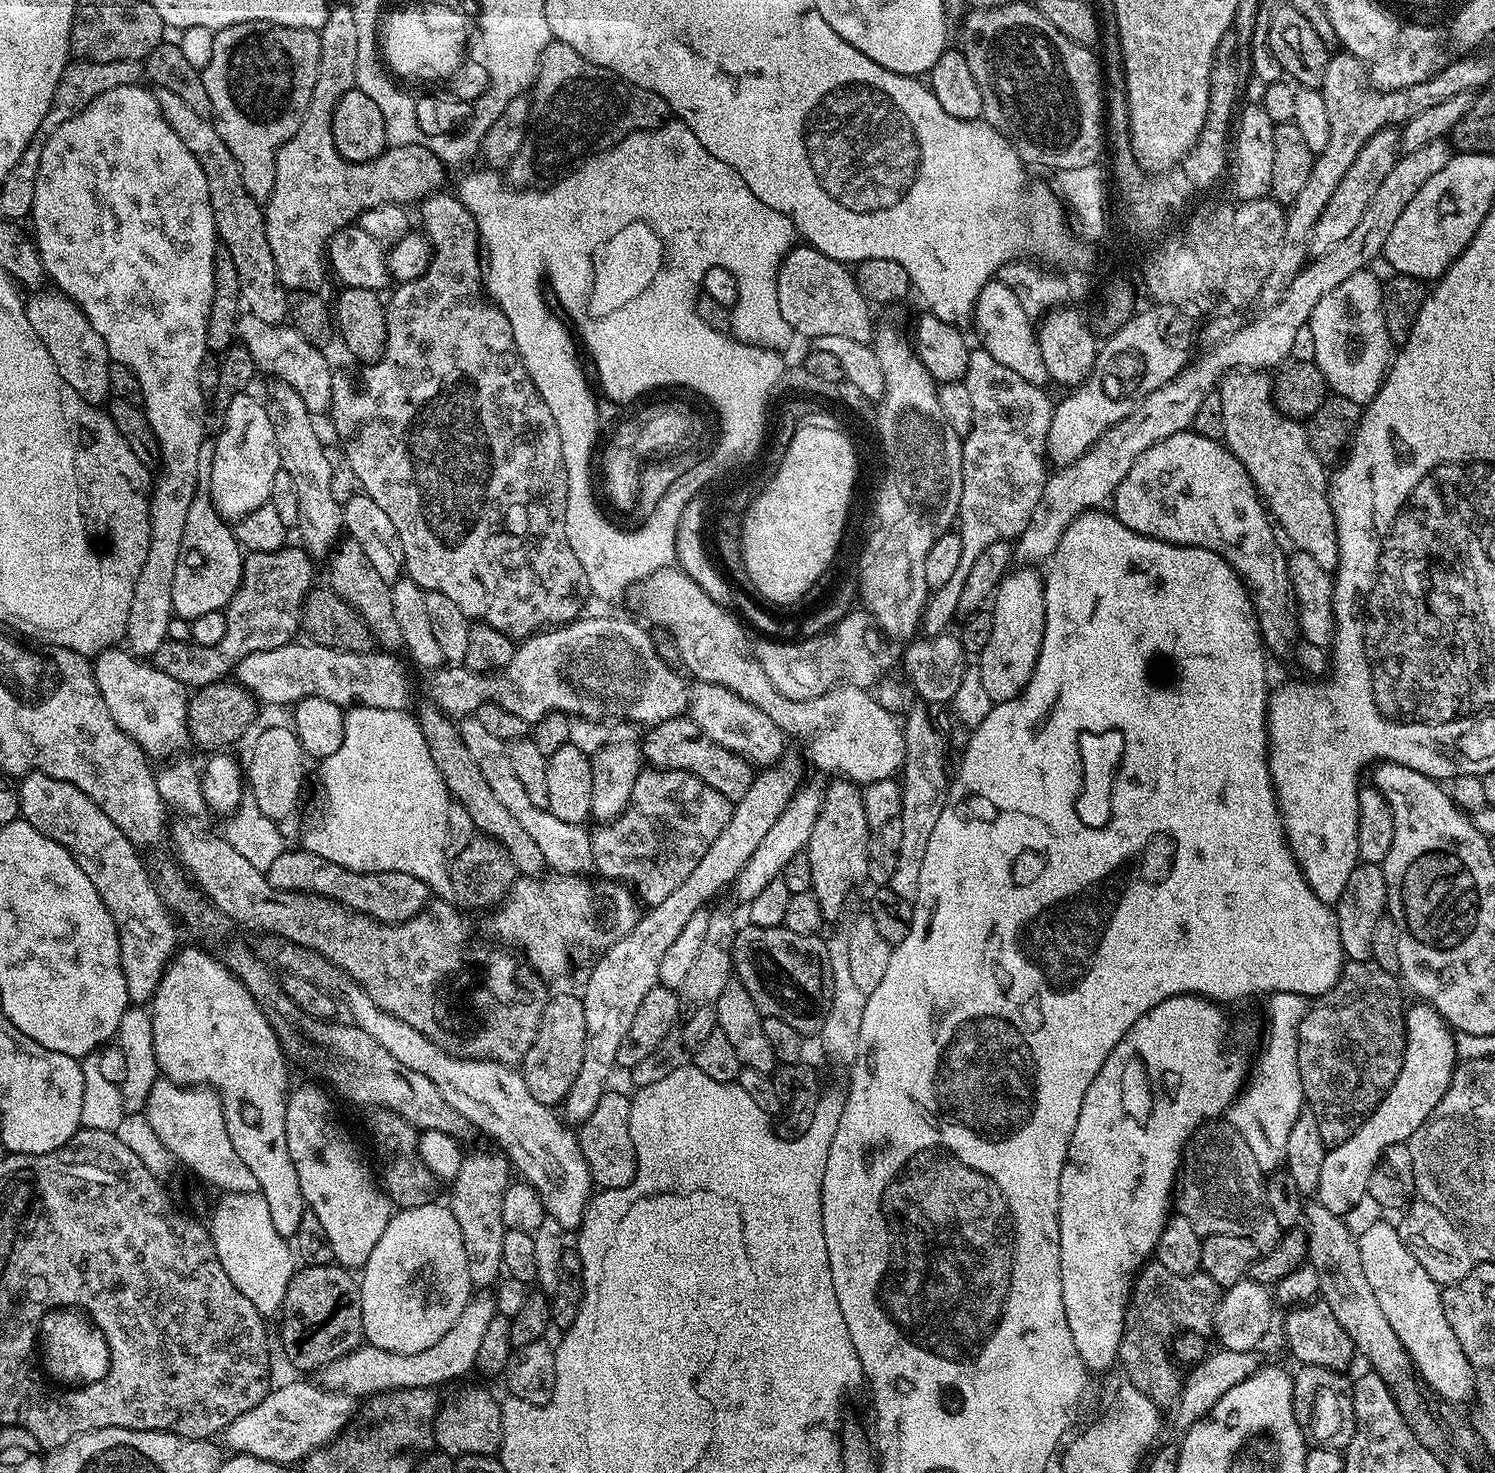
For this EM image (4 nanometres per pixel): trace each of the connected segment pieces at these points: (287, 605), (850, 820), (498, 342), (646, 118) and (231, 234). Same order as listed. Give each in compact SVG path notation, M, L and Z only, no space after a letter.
M285 546L273 552L250 552L244 557L244 578L240 583L238 598L233 600L226 609L228 625L226 634L216 644L197 644L187 639L175 640L169 638L162 646L158 646L154 657L154 667L170 674L189 690L204 688L207 684L218 684L225 679L250 654L258 654L262 650L278 650L278 646L286 646L297 639L301 631L300 615L304 609L304 599L314 587L312 579L316 576L313 557L304 551L303 547Z
M849 779L833 780L836 781L828 789L823 789L818 822L814 822L814 830L810 830L806 849L810 858L811 892L818 898L818 906L822 906L822 914L828 922L843 914L848 904L848 895L860 883L865 883L870 835L861 789Z
M448 190L434 192L430 196L425 196L420 208L420 220L422 231L428 240L432 243L432 261L428 264L426 274L422 274L417 280L411 280L405 284L399 285L395 290L396 293L392 296L392 301L389 299L386 304L386 330L388 331L388 345L384 348L384 353L380 355L379 360L375 364L367 365L363 370L364 373L360 376L360 392L356 392L356 384L348 376L333 375L332 378L332 407L330 409L330 417L332 416L332 428L336 431L336 436L339 443L344 449L346 458L350 462L350 466L354 469L357 485L362 489L363 495L374 498L374 502L378 502L378 506L382 506L382 511L388 515L390 522L394 522L394 530L398 530L398 538L402 542L402 554L404 555L404 572L407 579L415 582L418 587L423 588L425 592L437 592L438 594L446 594L446 598L451 598L456 605L462 610L462 614L467 616L469 621L489 624L490 627L496 628L501 634L511 638L516 642L523 642L529 636L547 629L549 626L563 626L571 624L585 611L584 603L590 600L588 591L588 579L586 578L586 570L582 570L582 562L578 562L578 558L574 558L574 550L570 550L570 542L566 538L566 502L568 501L568 475L566 474L566 466L562 458L562 438L558 438L558 422L554 422L554 414L550 414L550 406L546 406L546 402L542 398L542 394L534 386L534 382L529 378L526 366L520 361L520 351L516 349L514 342L514 330L510 330L510 322L506 318L506 314L502 314L502 310L496 307L486 295L486 276L482 271L482 245L480 242L480 231L474 222L474 214L470 214L470 210L466 210L466 206L460 201L459 195L448 193Z
M555 38L548 43L546 50L542 50L536 79L530 89L530 99L532 119L528 133L522 142L522 150L514 154L506 169L507 179L517 188L551 188L580 167L589 156L605 148L613 148L631 132L649 132L651 128L659 128L670 116L668 103L661 96L626 82L602 66L594 66L594 62L582 58L578 50Z
M156 88L154 95L166 122L170 122L170 128L178 134L178 138L182 138L182 146L186 146L186 150L190 150L190 154L198 158L206 174L216 231L238 269L238 286L243 307L251 315L262 318L262 322L285 323L290 316L290 292L281 284L278 266L274 266L274 254L270 252L270 241L266 238L264 209L246 190L234 154L230 154L226 142L222 142L215 123L209 117L197 114L191 106L186 106L186 102L178 98L178 94L165 88Z

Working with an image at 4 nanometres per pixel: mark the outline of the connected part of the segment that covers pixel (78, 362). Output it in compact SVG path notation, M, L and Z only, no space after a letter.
M59 290L40 291L33 291L24 306L24 315L30 326L34 326L34 334L38 334L46 350L50 350L50 358L54 358L54 366L58 366L58 374L78 390L80 397L88 404L103 405L111 393L111 363L106 342L102 342L98 330L90 326L86 314L71 298Z

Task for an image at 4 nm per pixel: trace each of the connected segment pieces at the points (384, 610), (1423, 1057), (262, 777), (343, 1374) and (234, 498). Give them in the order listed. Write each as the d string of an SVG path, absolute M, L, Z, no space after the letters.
M351 538L341 539L332 549L326 563L327 583L332 591L338 593L364 619L373 641L384 650L403 649L404 639L402 630L398 630L398 618L394 618L394 598L389 581L384 580L378 570L374 570L374 562L366 558L362 546L358 546L358 542Z
M1416 1002L1404 1014L1404 1033L1406 1050L1402 1058L1402 1070L1394 1078L1394 1086L1378 1102L1378 1106L1362 1122L1362 1126L1346 1142L1327 1149L1322 1162L1322 1178L1318 1178L1315 1195L1318 1203L1326 1206L1335 1216L1347 1217L1347 1212L1361 1199L1368 1195L1370 1174L1374 1166L1395 1144L1407 1144L1408 1139L1430 1118L1434 1106L1442 1102L1446 1090L1456 1072L1458 1063L1458 1040L1453 1029L1449 1028L1443 1018L1429 1004Z
M270 726L264 729L254 740L250 750L250 764L246 766L246 782L250 795L260 808L275 822L282 822L294 810L304 778L303 741L293 727Z
M476 1294L468 1301L466 1310L446 1332L441 1341L417 1354L394 1354L369 1344L362 1344L348 1355L340 1357L323 1367L318 1374L321 1387L329 1391L346 1391L353 1398L368 1398L388 1391L408 1391L410 1389L438 1388L444 1382L450 1382L475 1369L481 1339L497 1314L496 1298L492 1294Z
M248 392L236 395L228 405L210 466L208 487L212 501L220 516L229 522L240 520L269 503L274 477L281 470L267 405L250 395Z

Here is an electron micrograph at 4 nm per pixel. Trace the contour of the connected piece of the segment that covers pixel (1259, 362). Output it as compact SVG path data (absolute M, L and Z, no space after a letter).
M1444 138L1431 140L1413 152L1404 152L1396 161L1394 170L1386 174L1382 186L1378 186L1378 194L1370 198L1370 206L1366 206L1366 214L1362 214L1358 227L1348 237L1342 238L1334 250L1305 263L1304 269L1296 275L1294 282L1290 282L1286 294L1282 294L1275 306L1261 311L1261 316L1250 321L1245 328L1244 325L1237 327L1232 335L1208 350L1197 364L1189 363L1160 389L1146 394L1130 414L1102 433L1075 463L1053 471L1044 484L1042 498L1038 498L1034 506L1034 514L1030 514L1030 522L1015 541L1015 559L1028 566L1039 565L1039 560L1047 561L1054 554L1058 542L1062 542L1062 534L1066 534L1070 522L1084 512L1099 509L1111 501L1122 478L1130 474L1130 466L1138 462L1141 454L1162 442L1162 438L1191 429L1202 398L1219 385L1225 374L1233 370L1272 370L1272 367L1283 365L1292 355L1298 330L1306 327L1314 306L1318 306L1318 298L1330 294L1330 290L1346 282L1350 274L1365 271L1371 265L1368 263L1383 253L1386 238L1390 238L1390 230L1394 230L1394 222L1398 222L1410 198L1414 198L1414 194L1418 194L1418 190L1422 190L1422 186L1426 186L1426 182L1430 182L1430 178L1434 178L1434 174L1438 174L1453 155L1451 143Z

